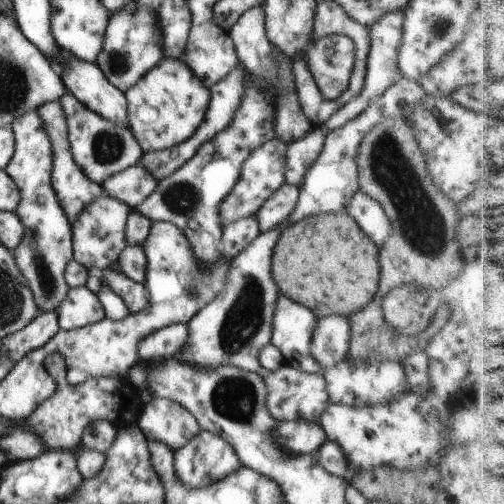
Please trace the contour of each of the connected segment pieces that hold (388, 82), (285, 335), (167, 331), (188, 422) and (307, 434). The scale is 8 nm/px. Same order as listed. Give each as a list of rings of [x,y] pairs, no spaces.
[[[396,10],[396,12],[384,14],[378,22],[374,22],[370,26],[370,48],[367,60],[368,70],[364,79],[364,88],[362,88],[362,92],[358,96],[354,96],[348,104],[344,104],[336,114],[333,114],[326,120],[321,126],[323,131],[327,133],[329,130],[344,126],[346,122],[353,121],[370,106],[372,100],[381,96],[390,86],[394,85],[394,82],[398,82],[403,77],[398,68],[398,50],[400,50],[400,44],[402,44],[403,20],[404,10]]]
[[[284,294],[278,296],[271,343],[282,352],[288,370],[308,374],[320,372],[320,365],[310,352],[317,321],[308,308],[292,302]]]
[[[171,324],[162,327],[152,334],[148,334],[138,344],[138,354],[142,359],[158,361],[176,352],[184,352],[184,344],[188,342],[188,325]]]
[[[156,397],[152,404],[144,406],[137,425],[147,440],[162,442],[174,452],[186,446],[201,428],[191,414],[178,402]]]
[[[306,420],[278,421],[276,423],[276,440],[286,450],[294,454],[310,454],[316,452],[323,443],[321,425]]]

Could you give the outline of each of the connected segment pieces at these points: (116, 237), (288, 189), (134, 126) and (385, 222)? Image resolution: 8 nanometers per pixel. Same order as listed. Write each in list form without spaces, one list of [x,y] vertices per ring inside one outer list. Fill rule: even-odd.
[[[102,193],[90,206],[86,206],[72,226],[73,259],[96,272],[111,267],[126,248],[126,222],[132,209],[121,200]]]
[[[287,183],[282,185],[254,215],[257,219],[260,232],[266,234],[278,226],[282,226],[286,222],[286,218],[294,212],[296,204],[298,204],[299,187],[290,186]]]
[[[164,57],[126,92],[129,128],[142,154],[166,150],[188,140],[204,120],[211,92],[183,58]]]
[[[358,191],[352,197],[346,211],[378,246],[382,246],[390,238],[392,222],[374,197]]]

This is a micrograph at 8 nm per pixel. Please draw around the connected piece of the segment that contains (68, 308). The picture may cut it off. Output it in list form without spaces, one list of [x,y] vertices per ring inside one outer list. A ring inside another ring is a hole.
[[[85,285],[71,288],[56,313],[58,326],[64,330],[82,328],[105,318],[98,294]]]

